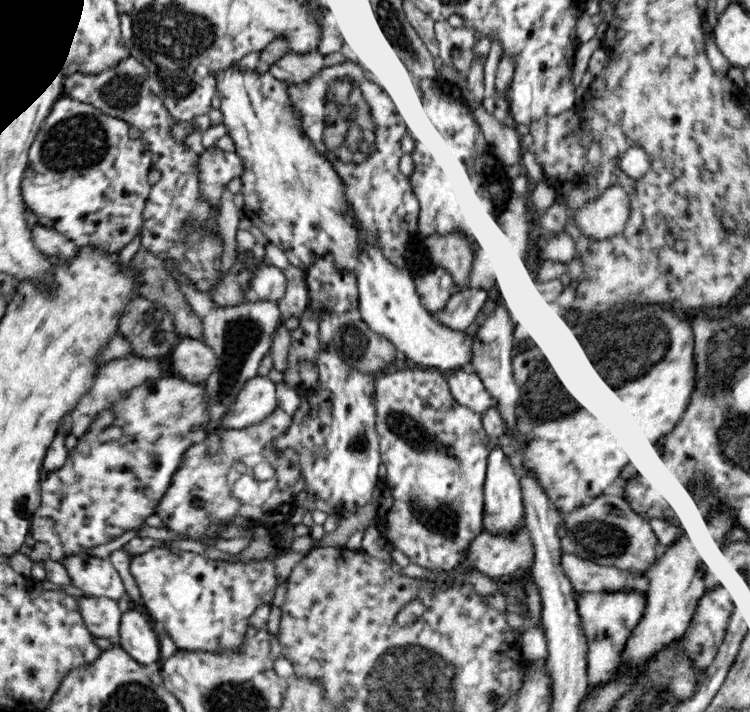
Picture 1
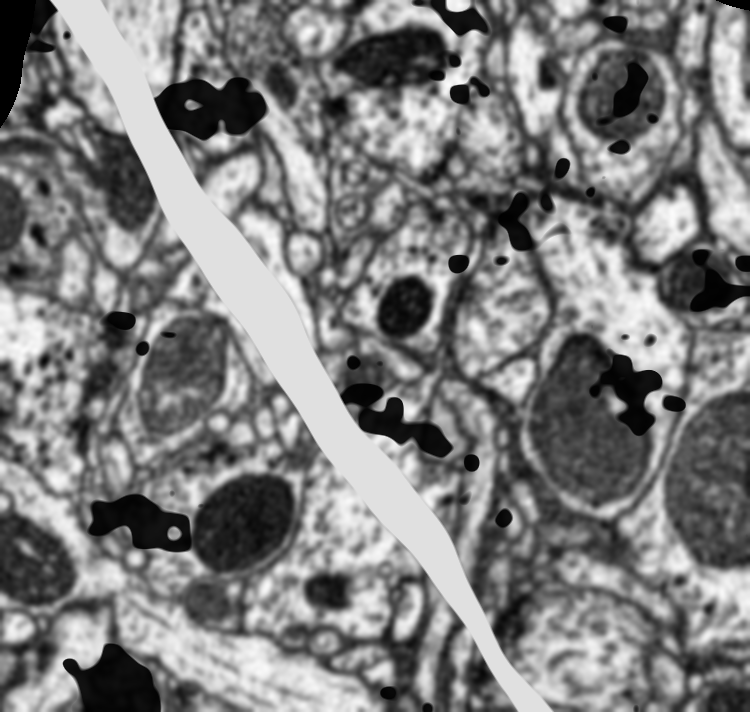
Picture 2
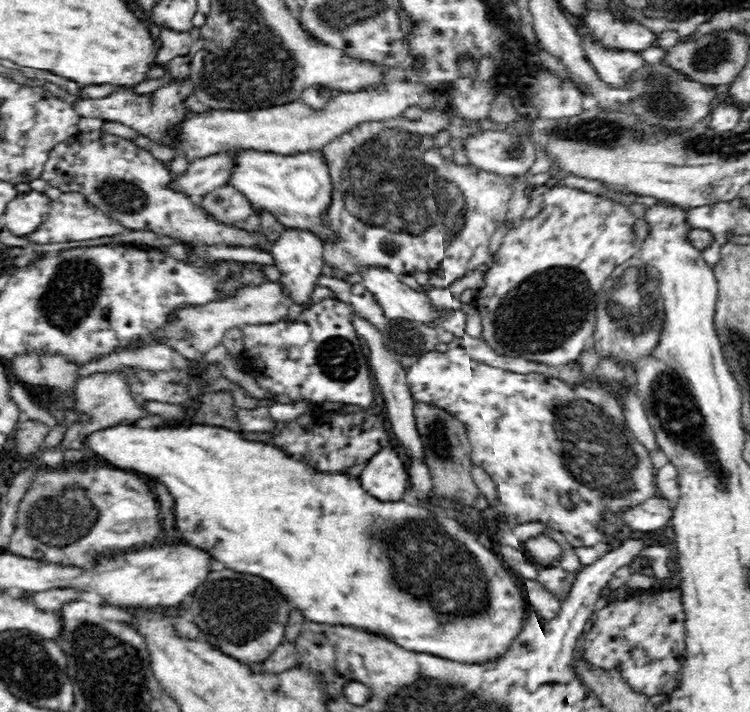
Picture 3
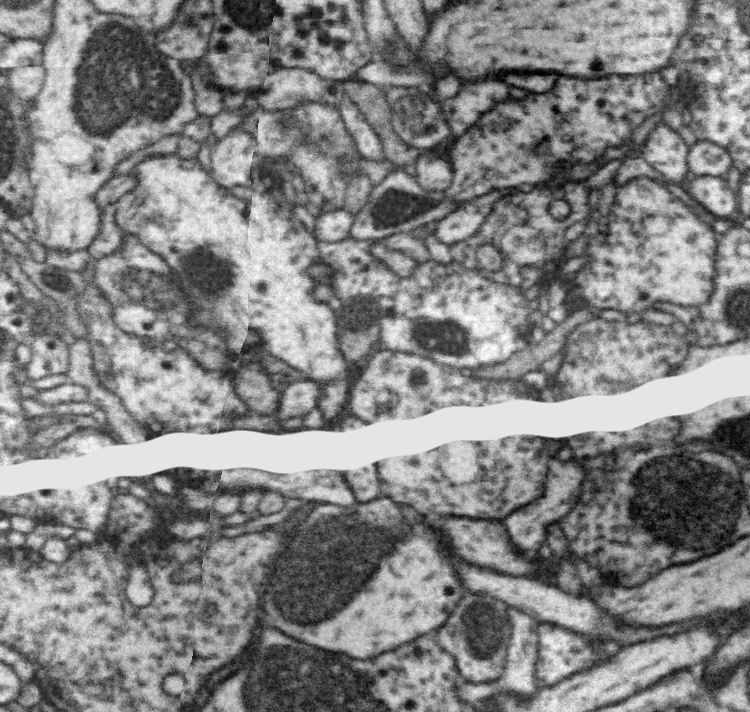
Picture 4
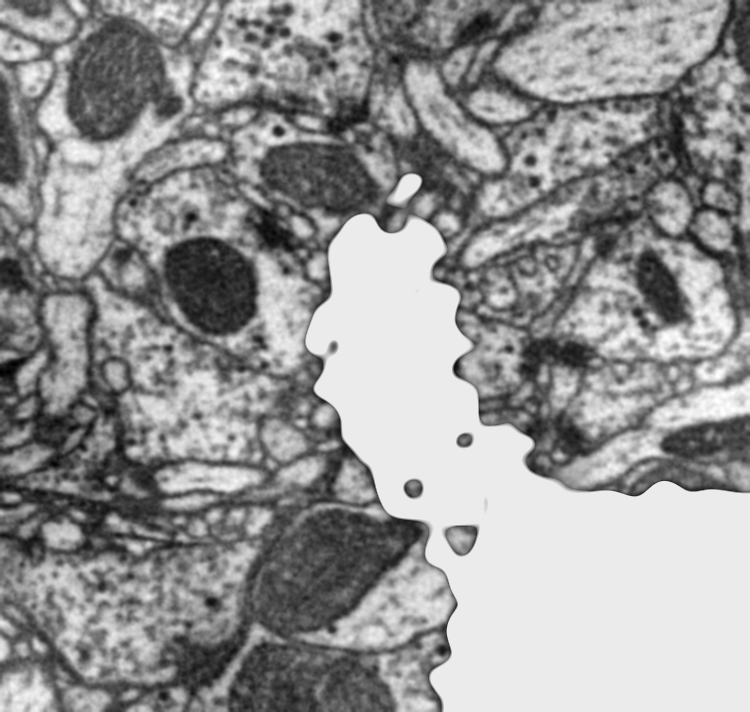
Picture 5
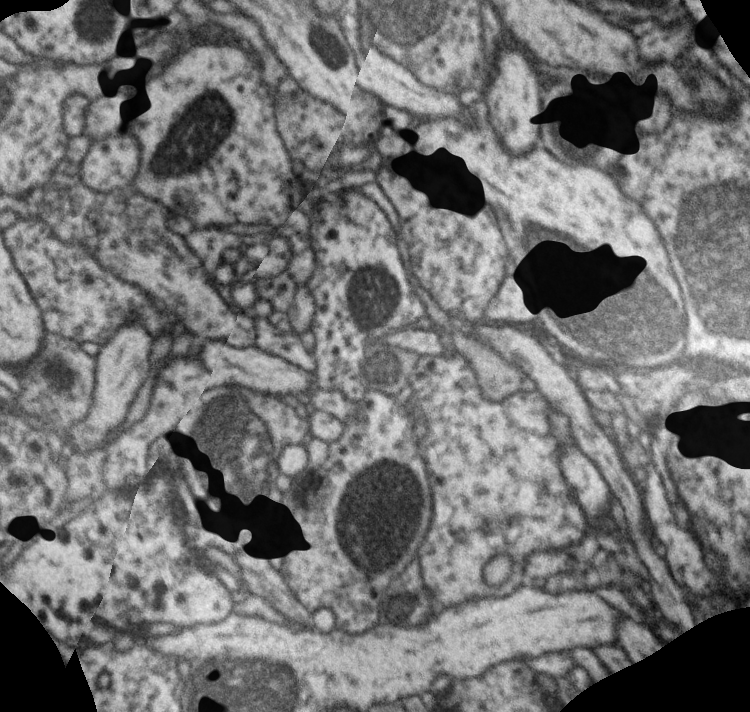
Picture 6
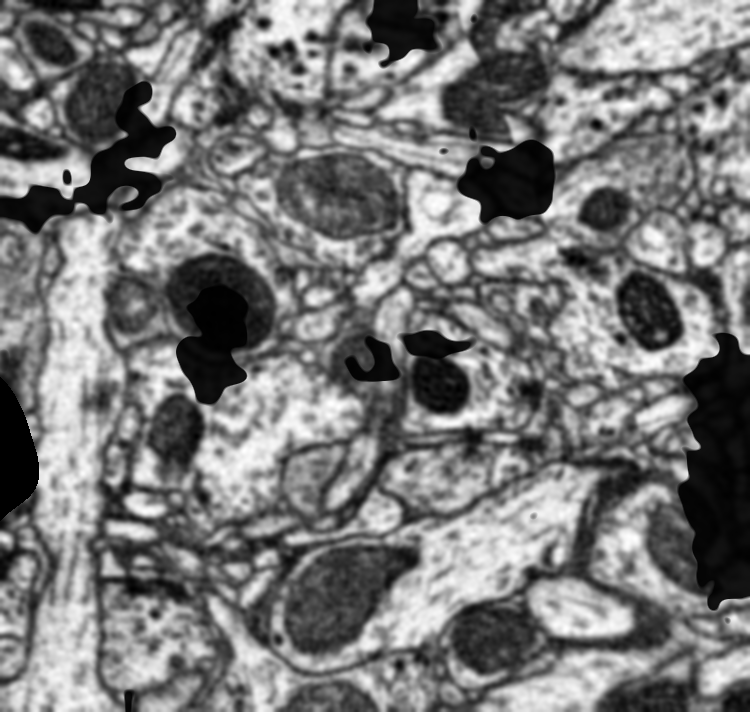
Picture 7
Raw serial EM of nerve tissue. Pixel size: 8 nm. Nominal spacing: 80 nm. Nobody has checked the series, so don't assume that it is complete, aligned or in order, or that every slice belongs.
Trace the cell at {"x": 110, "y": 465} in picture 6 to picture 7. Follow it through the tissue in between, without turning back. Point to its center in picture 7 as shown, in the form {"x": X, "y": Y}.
{"x": 438, "y": 207}

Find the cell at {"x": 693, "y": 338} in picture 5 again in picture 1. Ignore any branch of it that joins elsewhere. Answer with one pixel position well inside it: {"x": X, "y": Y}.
{"x": 204, "y": 604}

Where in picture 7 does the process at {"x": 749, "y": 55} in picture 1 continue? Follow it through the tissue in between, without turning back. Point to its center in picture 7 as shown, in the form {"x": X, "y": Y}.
{"x": 8, "y": 657}

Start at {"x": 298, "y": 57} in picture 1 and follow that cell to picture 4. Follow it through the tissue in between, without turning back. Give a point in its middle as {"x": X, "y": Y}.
{"x": 110, "y": 235}

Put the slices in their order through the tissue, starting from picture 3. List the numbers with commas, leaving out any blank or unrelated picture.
3, 7, 2, 6, 5, 4, 1

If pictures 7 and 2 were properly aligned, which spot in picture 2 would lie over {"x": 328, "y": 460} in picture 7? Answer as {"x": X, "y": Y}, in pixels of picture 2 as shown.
{"x": 443, "y": 415}

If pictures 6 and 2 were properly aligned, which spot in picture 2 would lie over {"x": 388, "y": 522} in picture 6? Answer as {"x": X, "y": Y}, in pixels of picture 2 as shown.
{"x": 244, "y": 533}

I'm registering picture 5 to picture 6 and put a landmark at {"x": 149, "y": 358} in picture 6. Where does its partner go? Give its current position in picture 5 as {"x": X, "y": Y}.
{"x": 476, "y": 175}

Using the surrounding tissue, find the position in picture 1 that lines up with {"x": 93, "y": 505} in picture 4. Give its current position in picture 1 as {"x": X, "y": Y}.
{"x": 552, "y": 103}

